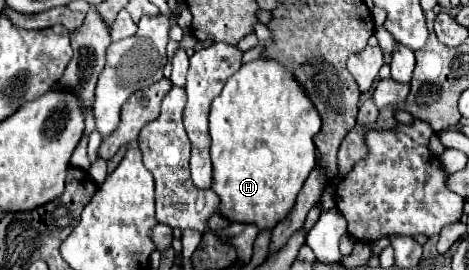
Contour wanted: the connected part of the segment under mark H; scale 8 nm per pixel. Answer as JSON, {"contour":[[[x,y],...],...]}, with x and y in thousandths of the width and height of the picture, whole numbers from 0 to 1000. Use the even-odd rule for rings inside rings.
{"contour":[[[546,219],[516,241],[452,374],[448,404],[452,707],[469,730],[465,789],[495,826],[542,826],[554,856],[584,848],[623,781],[644,678],[674,611],[674,544],[665,515],[678,485],[678,411],[661,396],[661,367],[644,352],[644,322],[601,263],[597,233],[584,233],[584,219]]]}

